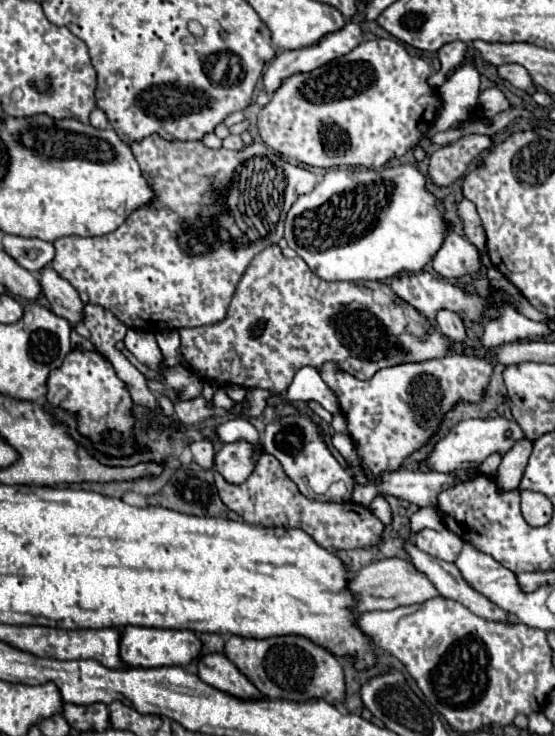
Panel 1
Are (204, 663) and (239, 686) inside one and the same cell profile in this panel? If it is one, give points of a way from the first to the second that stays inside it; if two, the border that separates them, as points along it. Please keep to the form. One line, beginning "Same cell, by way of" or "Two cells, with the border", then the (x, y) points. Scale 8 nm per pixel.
Same cell, by way of (211, 677), (237, 688)

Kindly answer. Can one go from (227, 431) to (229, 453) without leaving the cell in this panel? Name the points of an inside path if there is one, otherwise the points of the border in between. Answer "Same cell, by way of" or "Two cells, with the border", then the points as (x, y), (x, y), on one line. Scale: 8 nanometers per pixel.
Two cells, with the border (219, 444), (235, 442), (236, 440), (245, 440), (251, 442), (252, 444), (255, 444), (256, 446), (261, 447)

